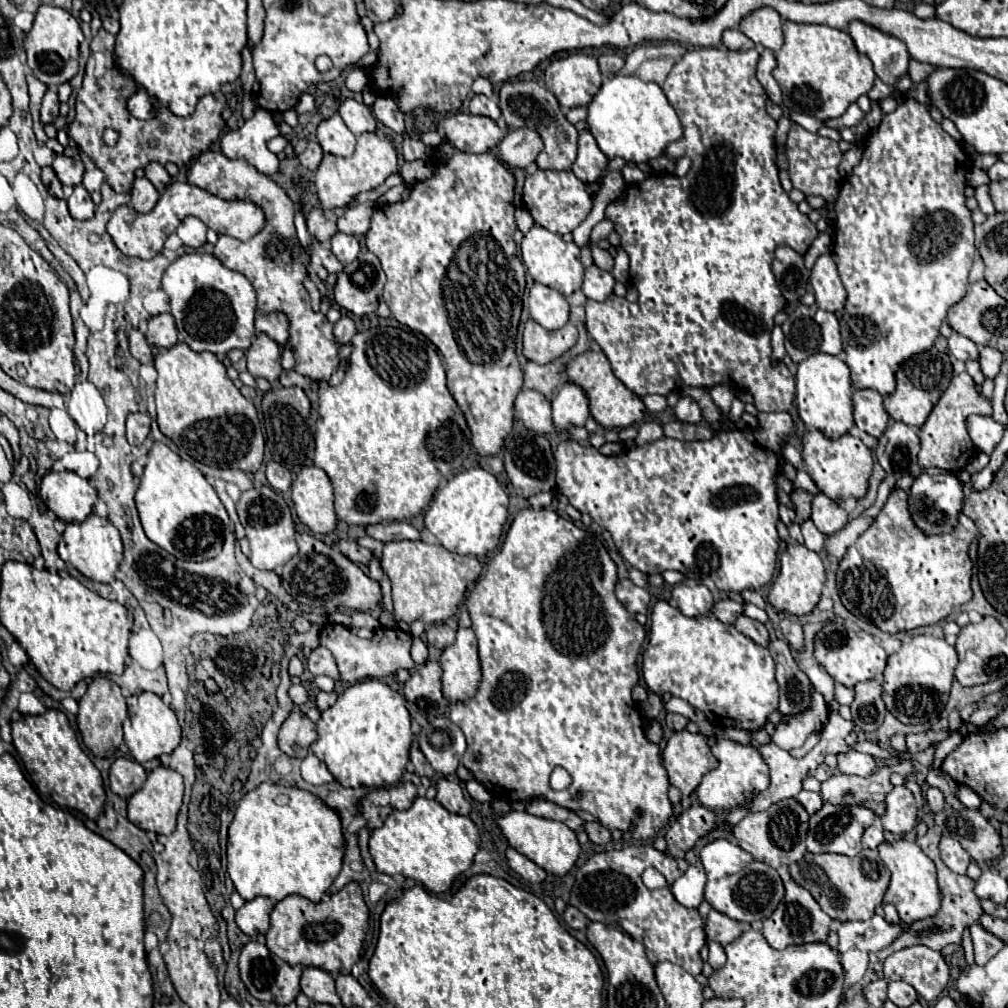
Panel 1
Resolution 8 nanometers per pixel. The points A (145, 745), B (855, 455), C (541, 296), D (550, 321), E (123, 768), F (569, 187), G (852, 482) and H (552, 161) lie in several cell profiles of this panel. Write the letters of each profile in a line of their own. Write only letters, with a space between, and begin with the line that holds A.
A
B G
C D
E
F
H

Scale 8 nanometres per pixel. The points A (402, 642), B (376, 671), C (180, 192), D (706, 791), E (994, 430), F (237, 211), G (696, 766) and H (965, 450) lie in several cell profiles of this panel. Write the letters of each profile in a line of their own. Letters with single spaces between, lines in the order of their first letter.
A B
C F
D
E
G
H

